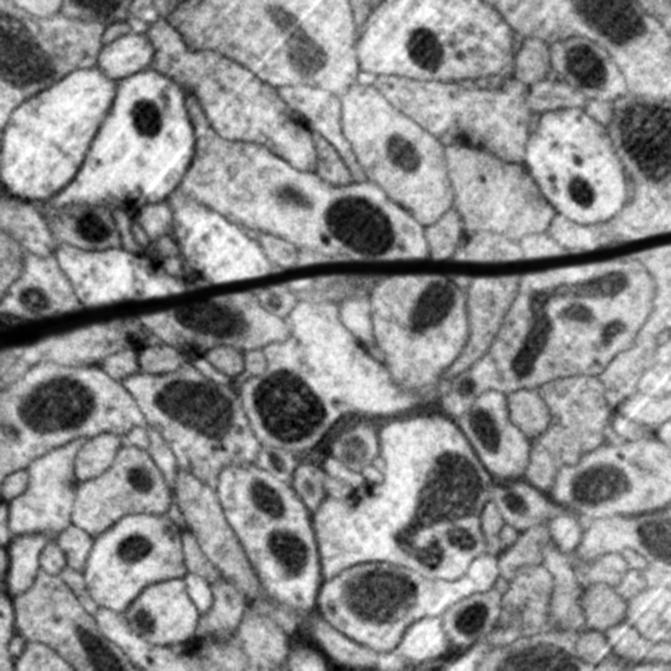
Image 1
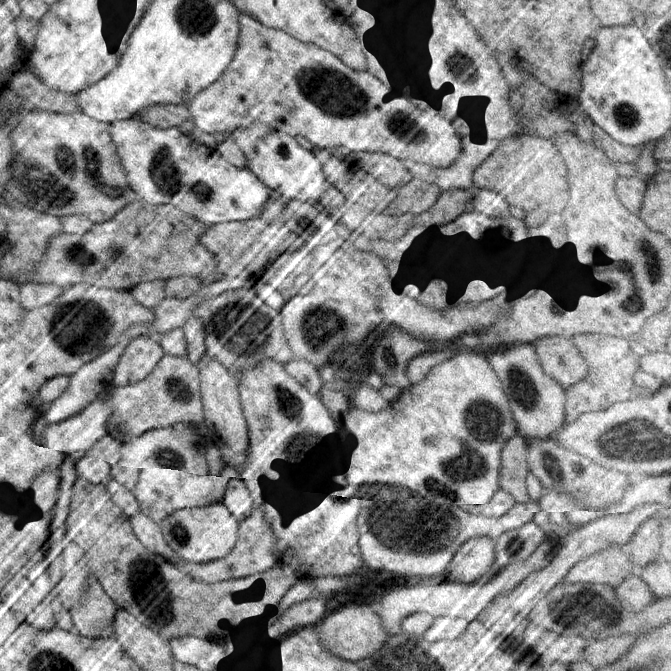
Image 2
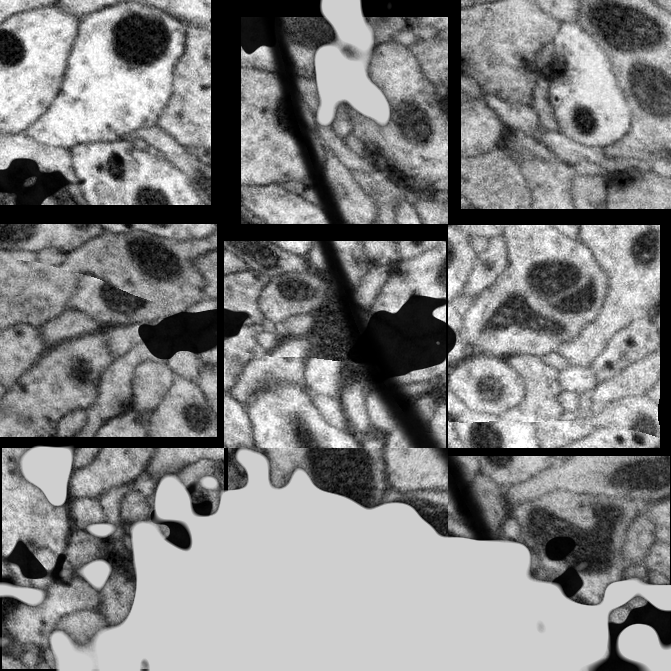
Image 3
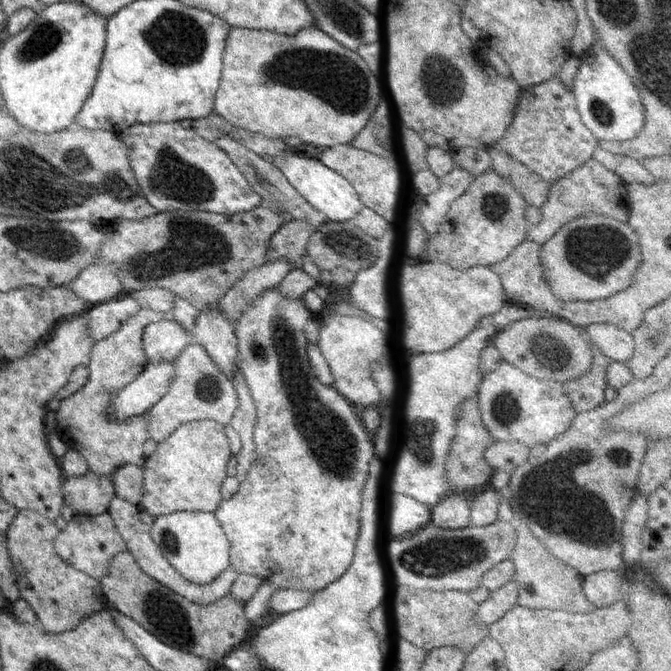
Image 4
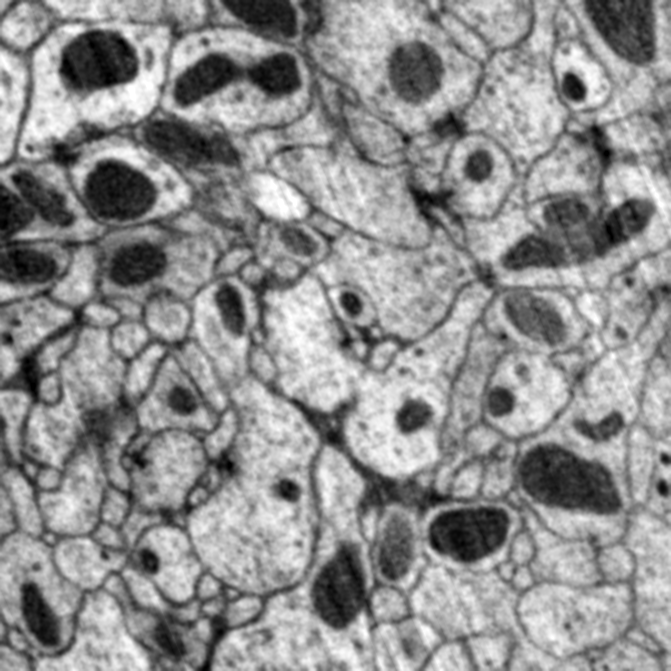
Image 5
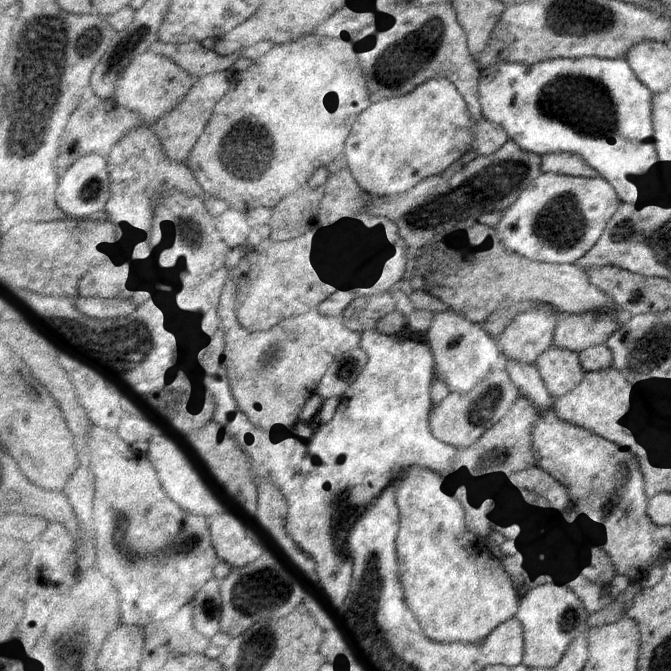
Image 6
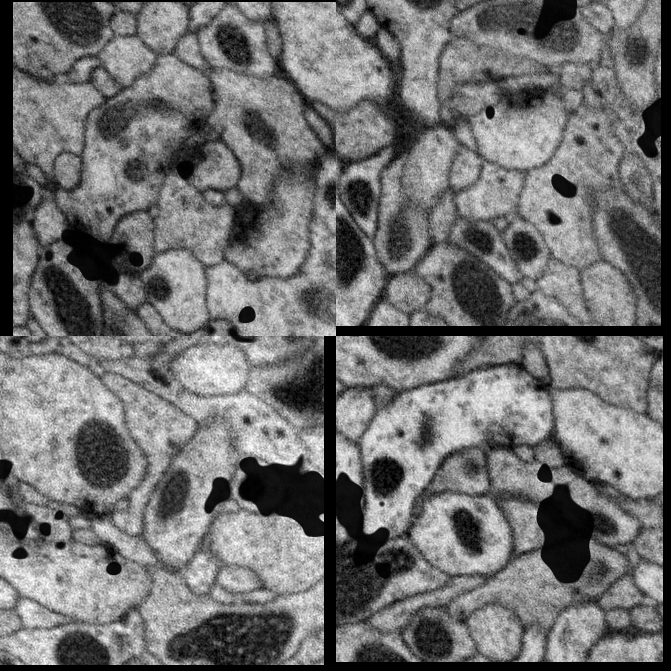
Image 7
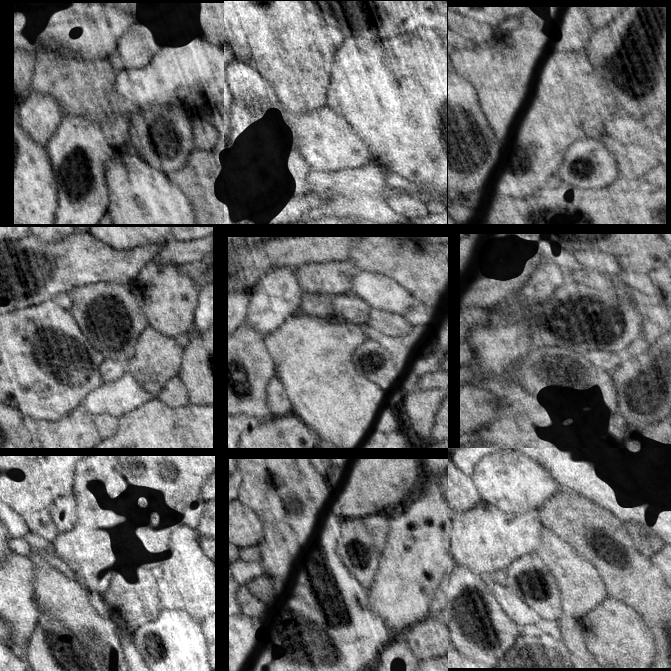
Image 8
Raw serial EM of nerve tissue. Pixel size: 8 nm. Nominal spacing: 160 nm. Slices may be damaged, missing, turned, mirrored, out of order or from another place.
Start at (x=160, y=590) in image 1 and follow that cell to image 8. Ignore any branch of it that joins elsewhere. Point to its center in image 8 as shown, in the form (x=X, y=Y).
(x=174, y=648)

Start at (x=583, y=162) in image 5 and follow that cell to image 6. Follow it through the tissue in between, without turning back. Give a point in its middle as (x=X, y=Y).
(x=113, y=280)

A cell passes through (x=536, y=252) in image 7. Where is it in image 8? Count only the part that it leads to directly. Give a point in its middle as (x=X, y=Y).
(x=529, y=578)

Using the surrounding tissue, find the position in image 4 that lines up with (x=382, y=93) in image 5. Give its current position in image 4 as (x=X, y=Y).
(x=410, y=108)

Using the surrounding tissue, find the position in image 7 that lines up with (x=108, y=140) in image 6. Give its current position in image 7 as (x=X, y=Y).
(x=233, y=433)

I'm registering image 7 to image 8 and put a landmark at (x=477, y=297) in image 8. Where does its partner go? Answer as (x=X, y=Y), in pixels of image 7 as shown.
(x=140, y=627)

